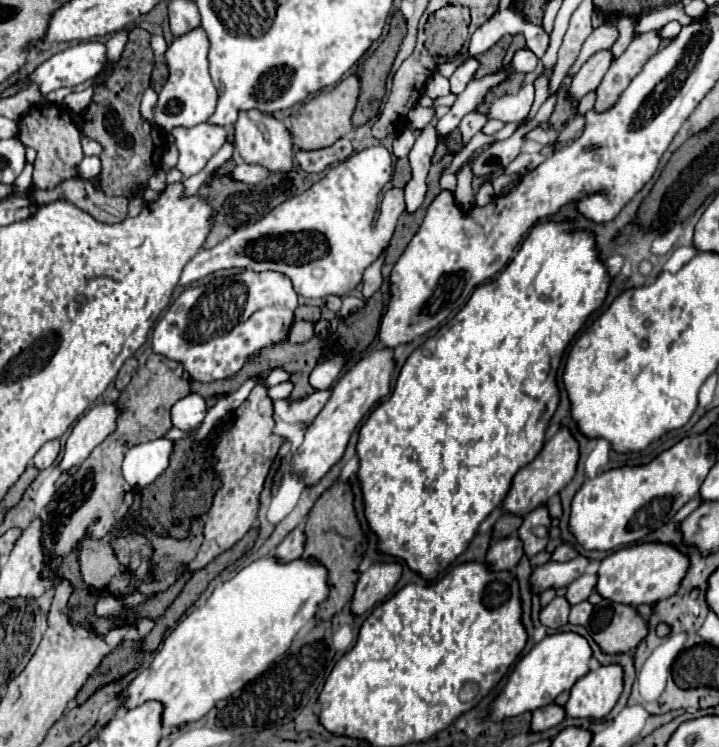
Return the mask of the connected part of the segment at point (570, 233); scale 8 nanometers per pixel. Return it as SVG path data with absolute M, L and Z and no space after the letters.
M539 222L535 224L515 256L509 260L509 264L503 268L503 272L487 282L475 288L469 302L455 314L453 320L449 320L435 336L431 336L427 342L423 342L403 364L397 384L391 392L391 396L381 402L371 416L365 420L365 424L359 430L359 442L357 442L357 454L359 454L359 480L363 488L363 500L365 500L365 516L369 520L369 526L379 536L379 550L391 556L399 556L407 562L411 570L417 570L425 580L435 580L459 554L463 554L473 540L479 524L497 508L497 504L503 502L503 498L509 492L511 480L517 474L521 466L527 466L543 448L543 438L547 424L551 416L557 410L559 404L559 392L555 384L555 374L561 362L561 356L565 348L571 344L571 340L577 336L581 326L587 322L587 318L603 304L607 290L609 290L611 276L607 274L605 262L599 258L599 248L595 234L591 230L575 230L569 222Z

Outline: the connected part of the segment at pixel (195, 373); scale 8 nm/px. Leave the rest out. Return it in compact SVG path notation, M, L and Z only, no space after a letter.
M245 270L235 276L213 278L205 286L187 288L165 312L153 330L152 350L183 364L185 372L199 382L215 382L237 374L245 360L257 354L263 346L271 346L287 338L293 324L293 312L299 306L291 280L279 272L253 272Z

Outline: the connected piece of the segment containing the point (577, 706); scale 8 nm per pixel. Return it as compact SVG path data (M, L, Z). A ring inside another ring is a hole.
M599 666L585 674L569 692L565 714L571 718L605 718L617 704L623 690L623 672L619 666Z

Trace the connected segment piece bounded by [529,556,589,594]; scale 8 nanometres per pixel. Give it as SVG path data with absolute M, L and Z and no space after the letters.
M577 556L577 558L573 558L571 562L565 562L565 564L547 562L547 564L541 564L541 566L533 568L533 572L531 572L531 576L529 576L531 592L533 592L533 594L541 594L541 592L545 592L547 588L553 588L553 590L565 588L565 586L569 586L577 576L583 574L583 570L585 570L587 564L589 564L587 558Z

